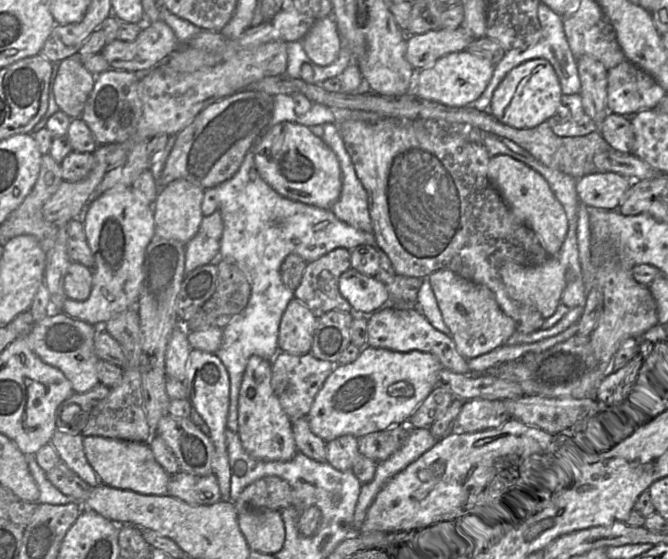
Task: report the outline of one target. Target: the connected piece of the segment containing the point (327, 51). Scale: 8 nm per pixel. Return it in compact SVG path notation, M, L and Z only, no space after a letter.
M333 15L318 18L301 41L314 63L320 66L332 63L340 50L340 35Z

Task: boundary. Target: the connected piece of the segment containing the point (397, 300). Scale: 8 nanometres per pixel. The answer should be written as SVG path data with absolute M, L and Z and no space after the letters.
M379 248L378 252L380 267L375 277L386 286L390 295L390 303L417 307L418 292L423 283L423 278L397 274L388 256Z

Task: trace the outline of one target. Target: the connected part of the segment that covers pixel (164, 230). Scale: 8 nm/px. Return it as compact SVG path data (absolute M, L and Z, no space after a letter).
M185 179L161 188L153 204L155 234L187 244L198 232L204 217L204 190Z

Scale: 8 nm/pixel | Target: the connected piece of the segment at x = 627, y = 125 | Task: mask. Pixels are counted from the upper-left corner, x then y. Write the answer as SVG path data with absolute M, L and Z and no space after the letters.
M608 112L598 130L611 148L632 153L635 135L630 116Z

